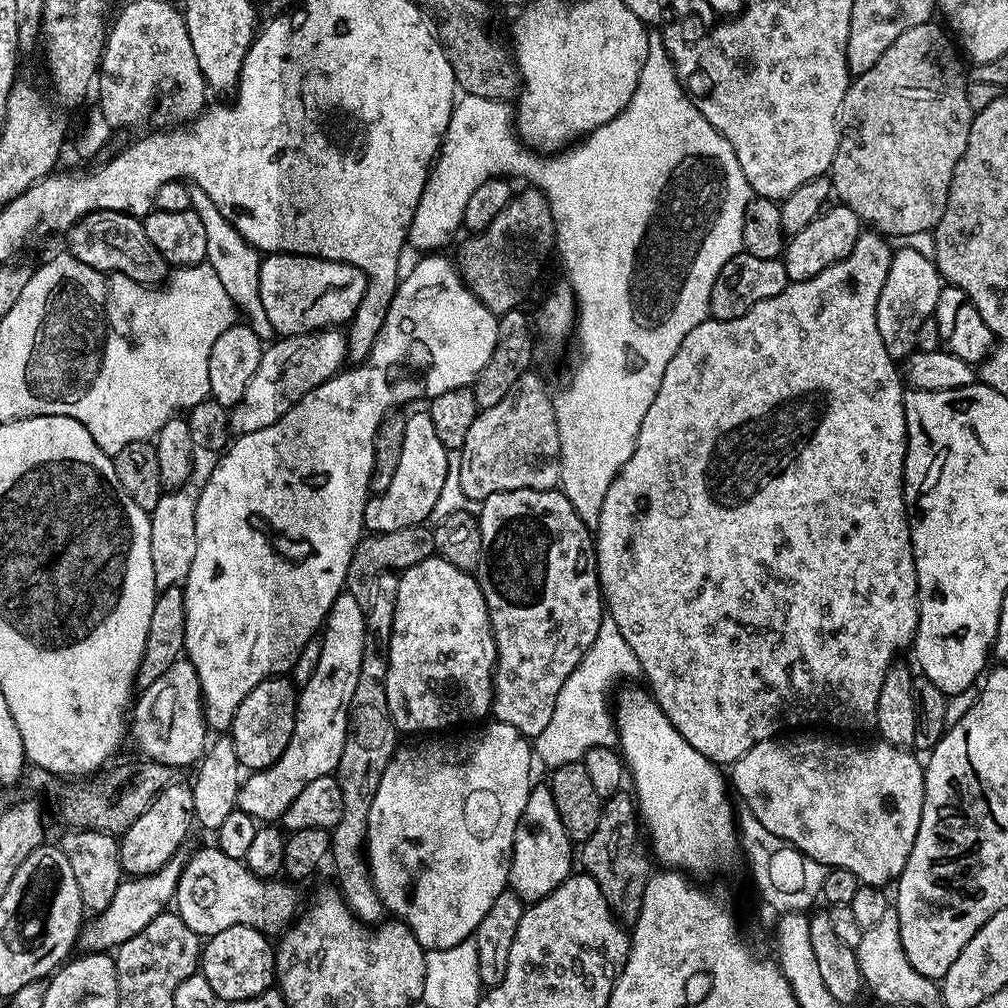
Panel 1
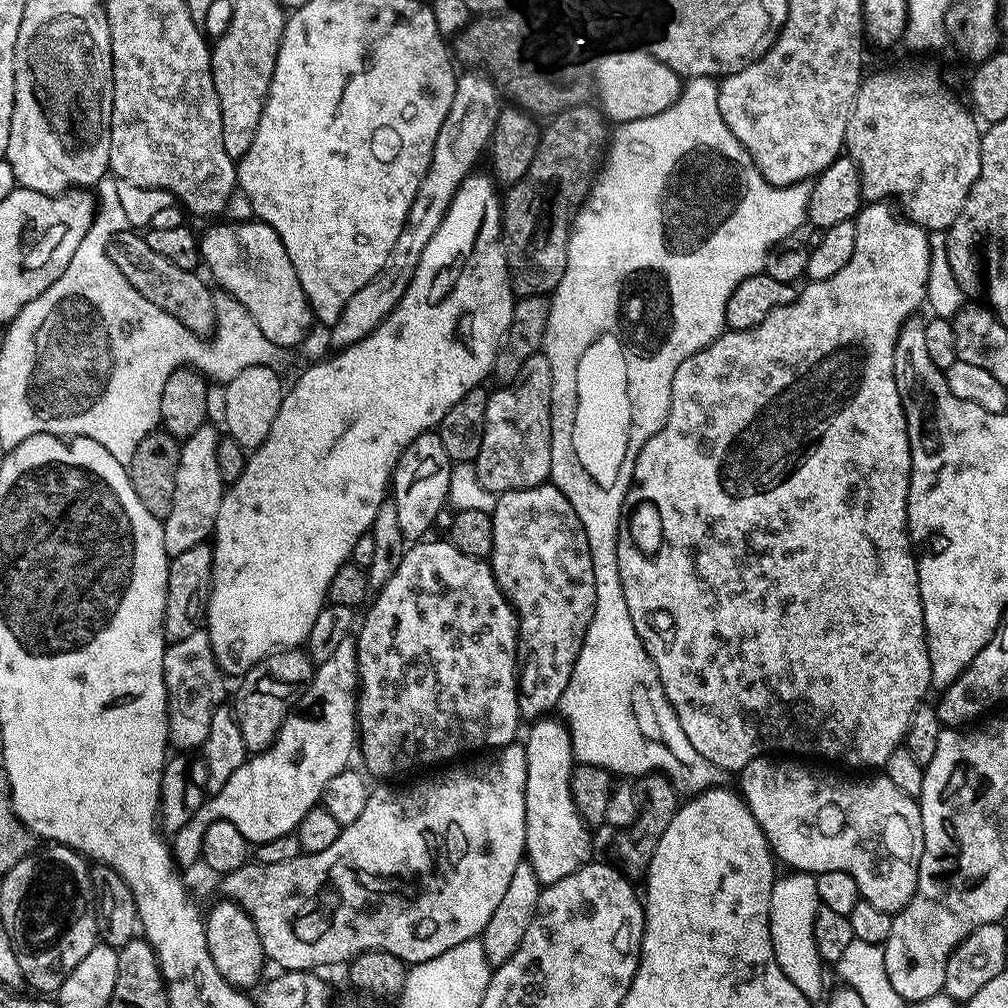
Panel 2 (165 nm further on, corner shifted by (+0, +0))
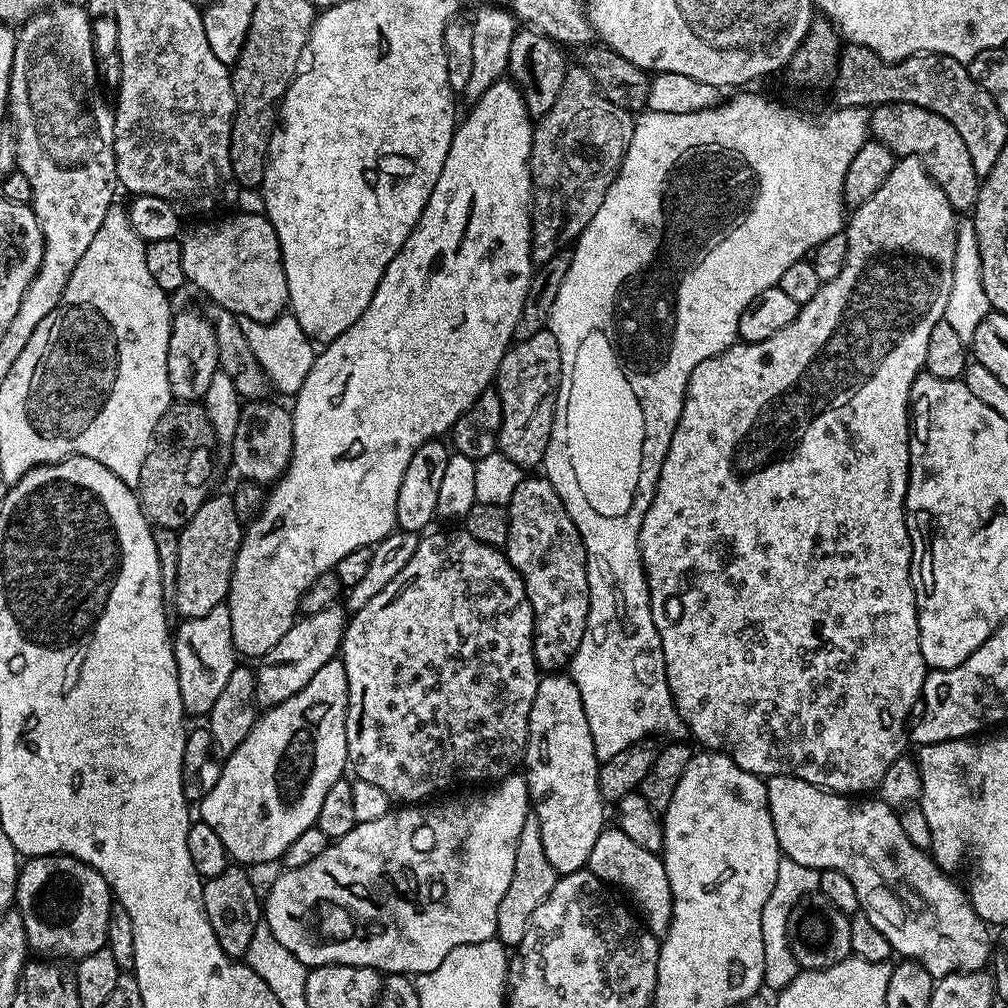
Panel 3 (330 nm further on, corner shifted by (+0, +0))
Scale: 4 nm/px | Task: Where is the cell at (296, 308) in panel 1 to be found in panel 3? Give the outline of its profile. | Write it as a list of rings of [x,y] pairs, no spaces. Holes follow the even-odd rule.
[[[240,212],[236,217],[228,216],[217,224],[196,224],[187,232],[188,229],[183,233],[180,245],[184,279],[189,285],[201,288],[211,303],[230,310],[237,318],[245,316],[254,322],[268,324],[285,315],[289,307],[288,283],[282,266],[280,239],[278,234],[274,234],[274,226],[267,216]]]

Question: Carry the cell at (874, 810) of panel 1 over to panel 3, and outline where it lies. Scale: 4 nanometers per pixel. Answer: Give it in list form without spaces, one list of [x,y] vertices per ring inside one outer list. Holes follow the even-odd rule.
[[[770,776],[767,777],[768,785],[768,805],[770,806],[770,818],[774,822],[774,834],[778,838],[778,846],[781,853],[787,859],[799,862],[802,866],[810,866],[817,870],[825,868],[833,868],[834,870],[842,870],[842,874],[846,874],[846,878],[850,878],[850,882],[854,882],[854,890],[858,890],[858,902],[860,903],[860,912],[866,918],[870,918],[870,922],[874,922],[874,927],[890,941],[893,953],[897,957],[914,960],[921,964],[925,970],[934,978],[948,976],[951,972],[979,972],[985,967],[984,964],[989,963],[990,957],[994,952],[994,940],[992,944],[992,936],[989,925],[974,910],[974,906],[968,901],[967,891],[963,887],[960,888],[956,884],[944,884],[950,880],[949,873],[943,868],[936,865],[936,861],[925,849],[914,846],[914,842],[910,842],[910,838],[906,838],[906,834],[902,831],[902,822],[899,815],[890,805],[885,804],[879,798],[853,798],[848,794],[839,792],[828,792],[825,788],[815,788],[810,782],[806,782],[797,776]]]

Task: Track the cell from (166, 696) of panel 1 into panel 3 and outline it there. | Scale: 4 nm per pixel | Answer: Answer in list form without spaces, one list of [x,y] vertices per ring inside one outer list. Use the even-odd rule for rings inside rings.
[[[222,603],[214,606],[214,610],[209,610],[207,614],[202,614],[202,618],[181,619],[179,623],[180,625],[177,628],[175,625],[174,628],[172,649],[178,666],[178,690],[182,694],[182,706],[189,717],[204,718],[214,706],[214,702],[218,702],[218,694],[222,694],[230,674],[238,666],[238,653],[230,630],[230,610],[227,603]]]

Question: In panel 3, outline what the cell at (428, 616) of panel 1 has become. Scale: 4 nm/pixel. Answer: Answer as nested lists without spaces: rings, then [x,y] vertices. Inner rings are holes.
[[[463,530],[431,532],[421,539],[418,550],[414,550],[414,558],[406,562],[405,568],[375,598],[370,598],[370,602],[366,602],[362,610],[351,613],[342,645],[342,659],[348,683],[346,750],[351,771],[356,771],[355,779],[379,786],[386,790],[393,801],[400,800],[396,802],[403,802],[408,806],[419,805],[424,802],[420,800],[458,783],[459,780],[499,782],[504,777],[513,775],[519,769],[516,767],[524,764],[524,754],[528,751],[530,706],[534,706],[534,694],[542,675],[534,658],[534,618],[526,586],[507,555],[486,542],[478,542],[478,538]]]

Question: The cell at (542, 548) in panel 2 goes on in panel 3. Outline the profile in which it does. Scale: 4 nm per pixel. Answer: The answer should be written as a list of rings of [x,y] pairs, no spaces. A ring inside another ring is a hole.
[[[540,474],[522,481],[506,507],[510,518],[506,555],[522,578],[532,607],[536,667],[548,674],[567,669],[582,642],[588,612],[592,610],[588,559],[578,526],[566,514],[554,486]]]

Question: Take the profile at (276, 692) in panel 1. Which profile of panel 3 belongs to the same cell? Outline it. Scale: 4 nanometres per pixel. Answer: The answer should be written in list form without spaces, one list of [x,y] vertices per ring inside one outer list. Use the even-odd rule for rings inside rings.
[[[339,603],[331,604],[326,610],[318,610],[318,614],[301,615],[297,618],[290,630],[286,630],[286,634],[282,634],[282,638],[278,638],[278,642],[274,642],[274,646],[264,656],[259,657],[257,664],[260,665],[255,665],[257,705],[267,710],[286,702],[286,698],[298,694],[298,690],[302,690],[302,686],[306,686],[306,682],[310,682],[310,678],[314,678],[314,674],[318,674],[318,670],[326,666],[326,662],[337,659],[349,619],[349,613]]]

